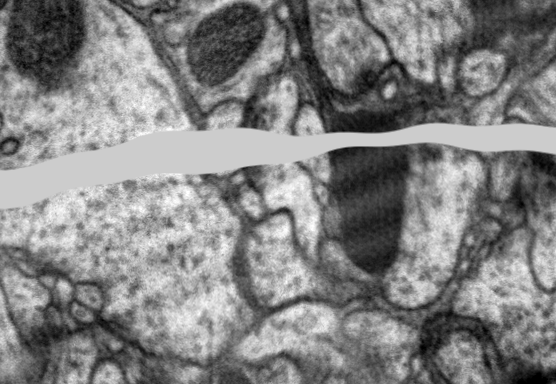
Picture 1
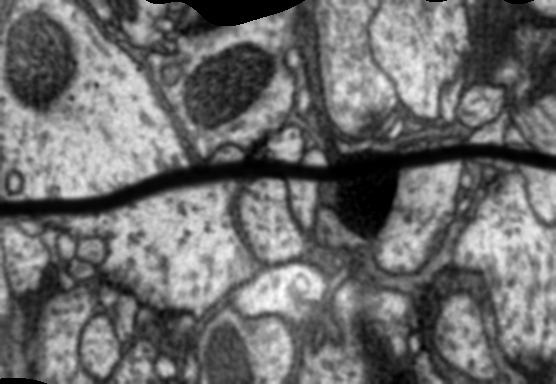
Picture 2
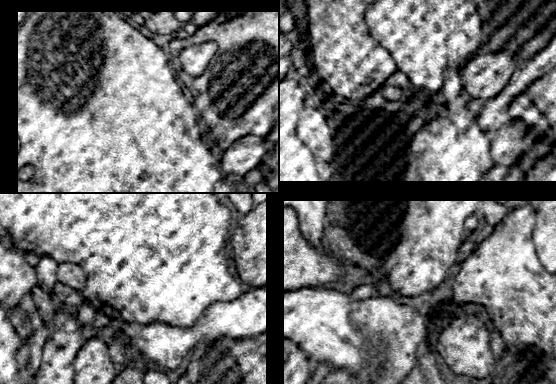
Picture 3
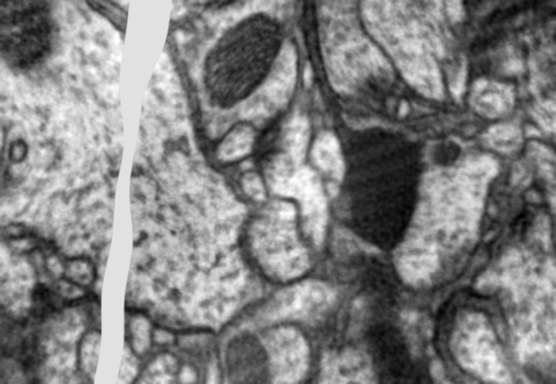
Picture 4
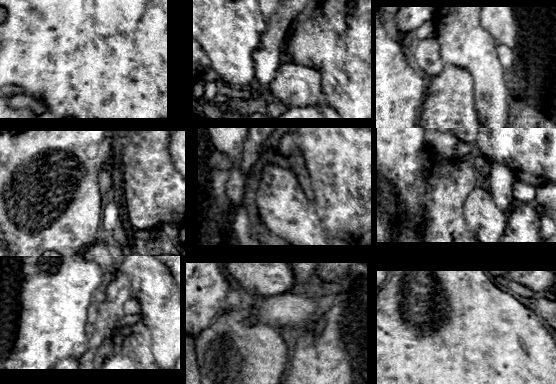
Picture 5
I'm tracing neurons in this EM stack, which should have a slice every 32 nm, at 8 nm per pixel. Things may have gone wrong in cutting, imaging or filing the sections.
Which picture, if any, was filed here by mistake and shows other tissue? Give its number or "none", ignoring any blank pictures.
none

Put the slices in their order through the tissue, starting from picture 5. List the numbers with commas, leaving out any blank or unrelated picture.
5, 4, 2, 1, 3

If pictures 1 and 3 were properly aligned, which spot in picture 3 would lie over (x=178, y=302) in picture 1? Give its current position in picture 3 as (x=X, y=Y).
(x=163, y=279)

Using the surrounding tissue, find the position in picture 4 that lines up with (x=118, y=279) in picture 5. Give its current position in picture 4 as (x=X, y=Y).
(x=518, y=171)

